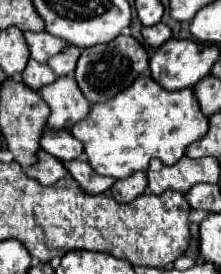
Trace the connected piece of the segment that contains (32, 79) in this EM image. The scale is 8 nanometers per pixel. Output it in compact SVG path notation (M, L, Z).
M29 59L25 71L23 71L23 83L27 87L31 87L33 91L39 91L41 87L53 83L57 77L53 75L51 67L49 65L43 65L43 63L37 63L33 59Z

